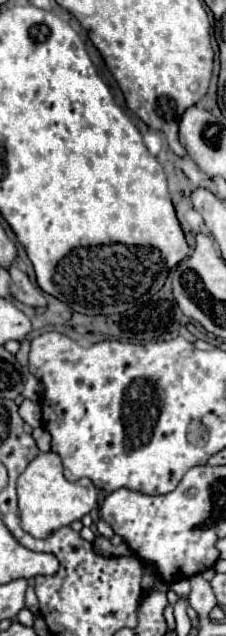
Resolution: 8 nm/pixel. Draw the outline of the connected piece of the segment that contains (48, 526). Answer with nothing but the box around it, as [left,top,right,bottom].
[18,451,98,539]

